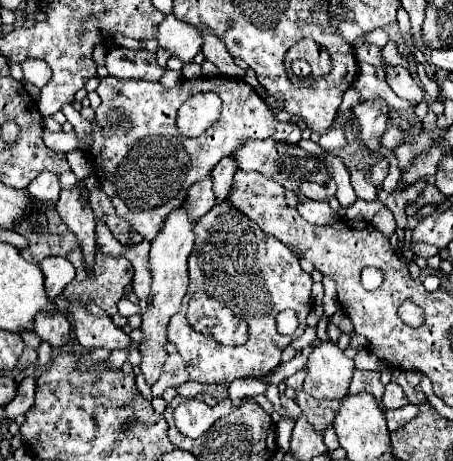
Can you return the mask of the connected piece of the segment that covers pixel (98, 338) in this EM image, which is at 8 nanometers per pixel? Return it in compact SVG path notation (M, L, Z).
M64 294L56 296L54 302L60 310L72 314L76 338L84 348L108 348L108 350L128 348L130 338L112 324L110 316L100 306L94 304L78 306L78 302L70 302Z

